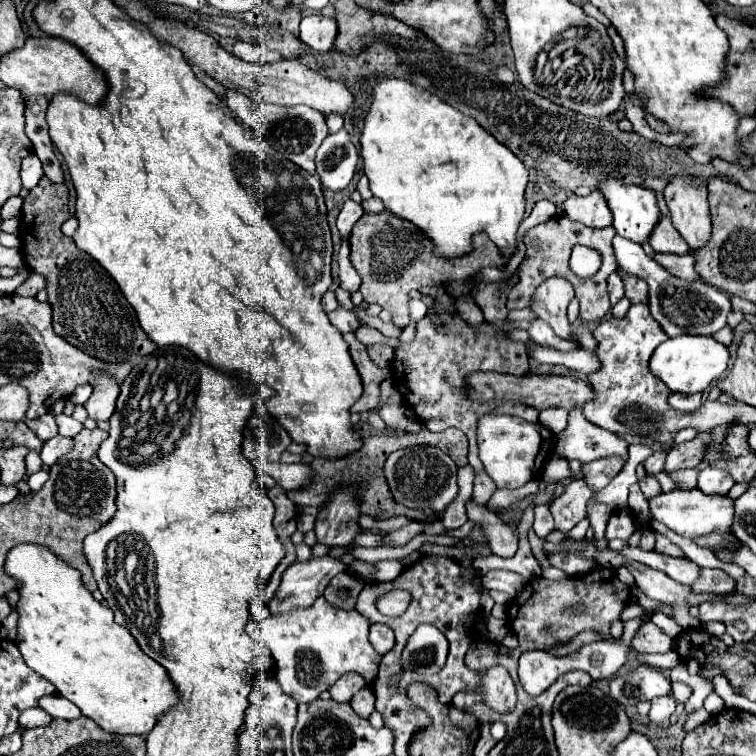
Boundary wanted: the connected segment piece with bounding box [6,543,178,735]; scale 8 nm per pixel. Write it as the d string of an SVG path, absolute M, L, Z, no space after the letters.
M22 543L8 553L6 573L12 575L20 585L20 601L16 611L20 613L18 621L18 649L36 673L54 683L58 693L72 701L82 715L90 717L102 731L118 735L144 735L148 733L158 717L164 711L170 711L178 703L178 691L160 663L144 655L132 639L130 631L122 625L116 625L114 613L98 603L92 593L82 585L80 571L68 567L60 557L40 545Z

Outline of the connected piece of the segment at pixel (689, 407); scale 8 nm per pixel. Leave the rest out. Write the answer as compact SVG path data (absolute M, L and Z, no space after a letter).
M670 393L668 401L670 401L670 407L674 407L674 409L680 409L680 411L694 411L694 409L700 407L702 395L700 395L700 393L694 393L694 395Z

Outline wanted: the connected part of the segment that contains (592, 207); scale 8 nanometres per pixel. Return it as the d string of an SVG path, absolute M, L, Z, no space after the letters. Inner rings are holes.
M600 189L592 191L586 197L572 195L564 203L558 203L558 215L566 215L588 227L612 227L612 211L608 211Z

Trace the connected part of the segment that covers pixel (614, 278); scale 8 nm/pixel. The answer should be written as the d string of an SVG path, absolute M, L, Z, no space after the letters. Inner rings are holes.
M614 271L614 273L608 277L608 297L610 297L612 307L624 297L624 283L622 283L622 277L620 277L618 271Z

